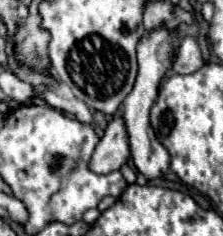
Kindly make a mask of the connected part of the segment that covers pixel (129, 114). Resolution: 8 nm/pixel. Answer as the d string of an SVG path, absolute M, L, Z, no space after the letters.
M155 30L155 32L145 34L137 44L139 76L137 76L135 88L131 90L131 94L123 102L123 118L125 118L125 124L127 124L127 132L129 132L131 158L133 158L135 166L137 166L137 170L147 178L157 178L157 176L165 174L167 168L169 168L169 154L159 144L159 140L155 138L155 132L153 132L153 128L149 124L149 110L151 110L155 98L157 98L161 78L163 78L165 70L171 66L173 54L175 54L175 40L169 36L169 32Z

